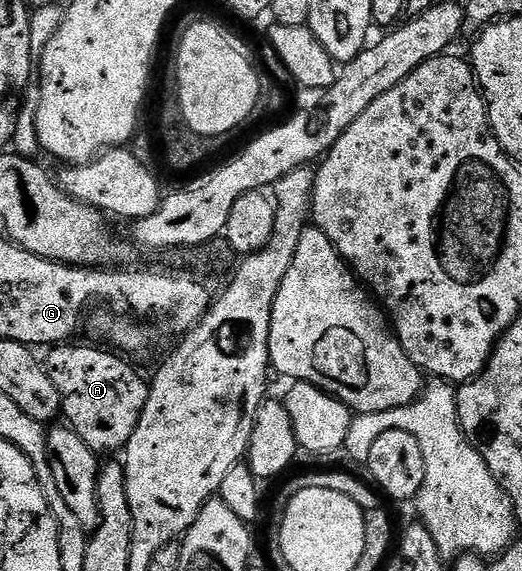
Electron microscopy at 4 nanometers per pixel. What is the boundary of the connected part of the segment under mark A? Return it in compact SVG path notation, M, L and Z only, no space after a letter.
M54 345L45 352L44 366L52 377L56 389L62 394L62 415L65 422L96 453L102 451L121 452L126 442L132 437L136 425L140 421L140 413L148 401L150 388L147 380L138 376L138 371L130 363L125 363L121 354L113 350L101 351L98 347L70 347L74 345Z

